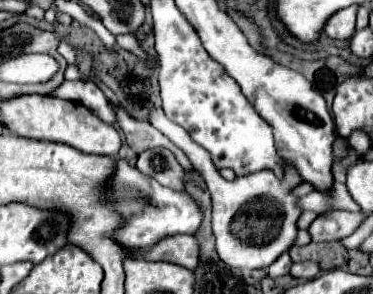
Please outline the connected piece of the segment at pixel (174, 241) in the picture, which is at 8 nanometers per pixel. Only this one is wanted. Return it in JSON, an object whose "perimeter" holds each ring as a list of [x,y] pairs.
{"perimeter":[[[173,236],[165,238],[165,242],[159,242],[143,256],[145,260],[163,260],[181,264],[189,270],[195,270],[199,266],[199,240],[195,236]]]}

